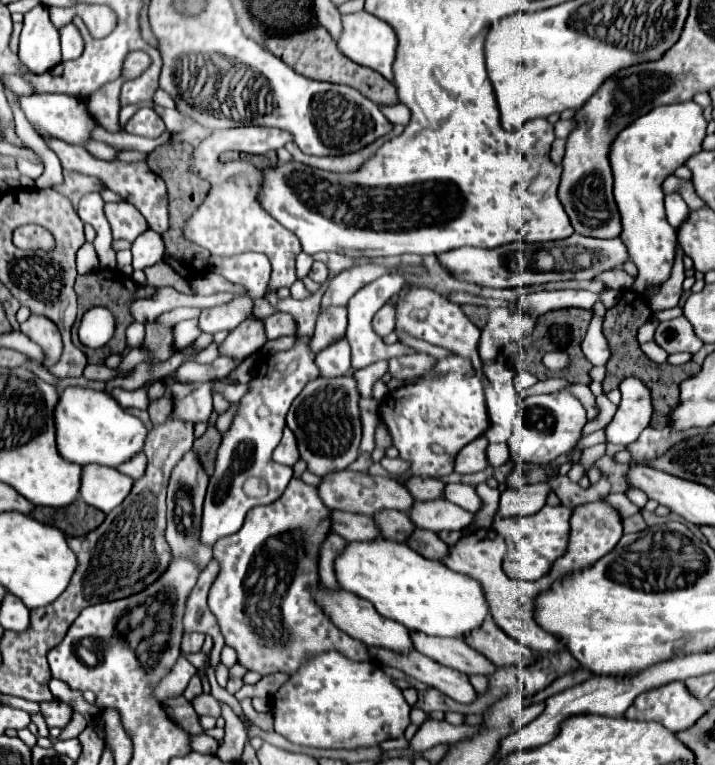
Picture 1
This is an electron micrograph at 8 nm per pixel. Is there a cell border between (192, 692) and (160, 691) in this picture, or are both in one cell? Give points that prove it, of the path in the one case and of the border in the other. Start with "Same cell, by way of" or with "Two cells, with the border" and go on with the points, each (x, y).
Two cells, with the border (183, 695), (185, 688), (187, 688), (189, 682), (193, 679), (193, 676), (197, 674)

